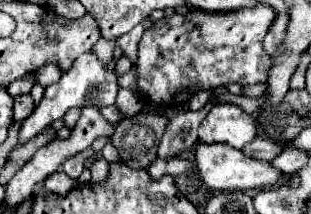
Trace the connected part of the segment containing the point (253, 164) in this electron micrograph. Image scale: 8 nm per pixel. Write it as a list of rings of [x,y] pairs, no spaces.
[[[197,143],[193,161],[197,165],[197,173],[201,181],[209,189],[219,191],[235,191],[235,189],[251,189],[251,187],[269,187],[283,179],[283,173],[273,169],[267,161],[257,161],[247,155],[243,155],[239,149],[233,149],[229,145],[209,145],[209,143]]]

